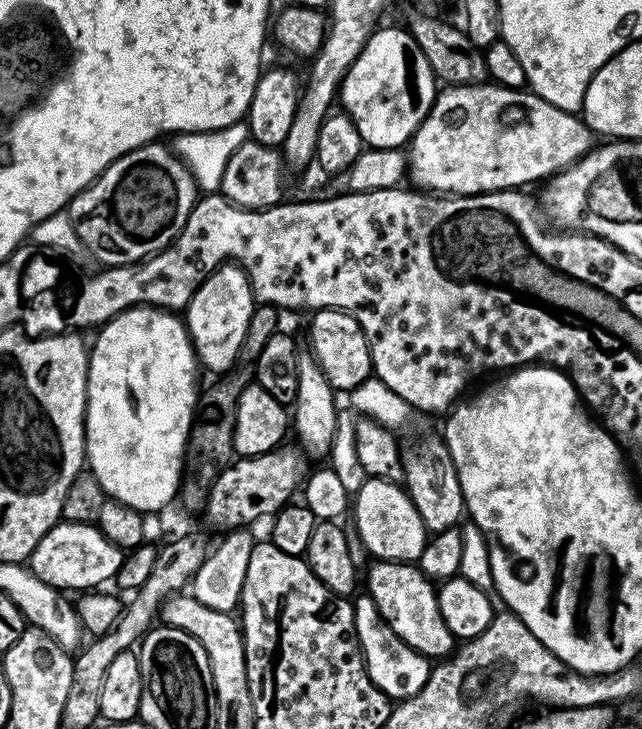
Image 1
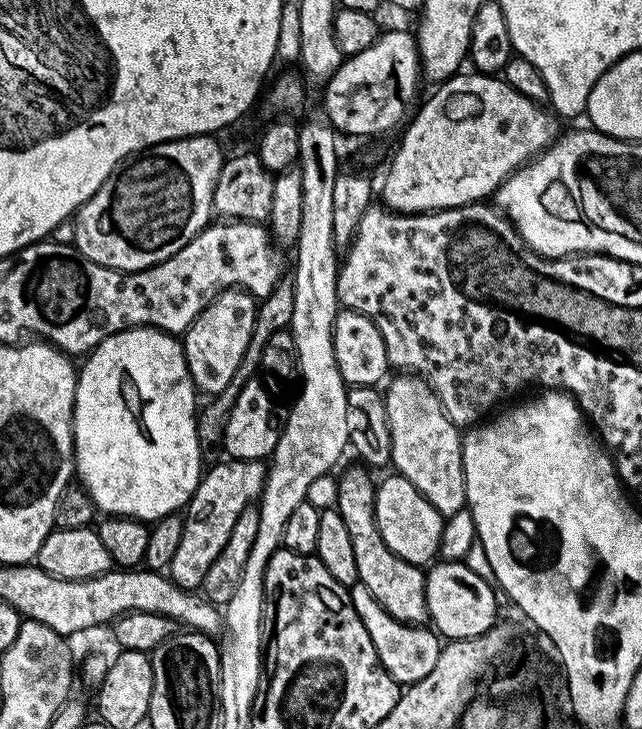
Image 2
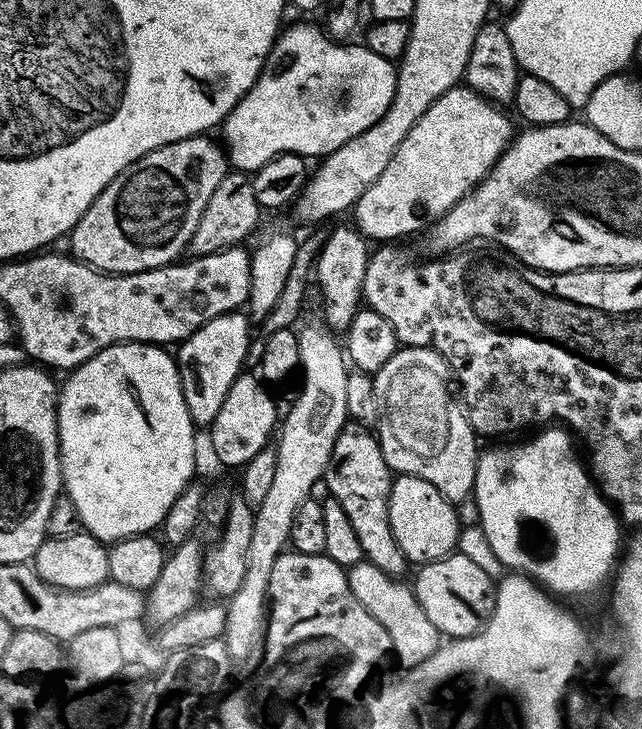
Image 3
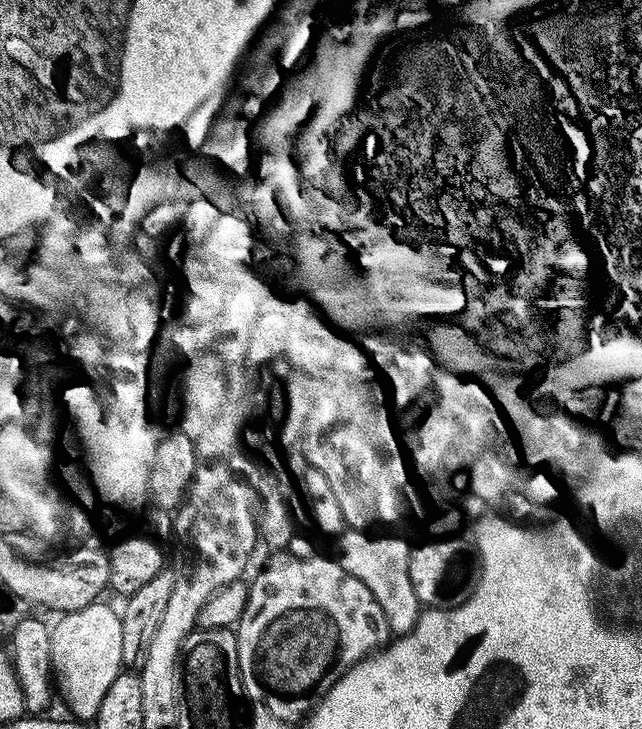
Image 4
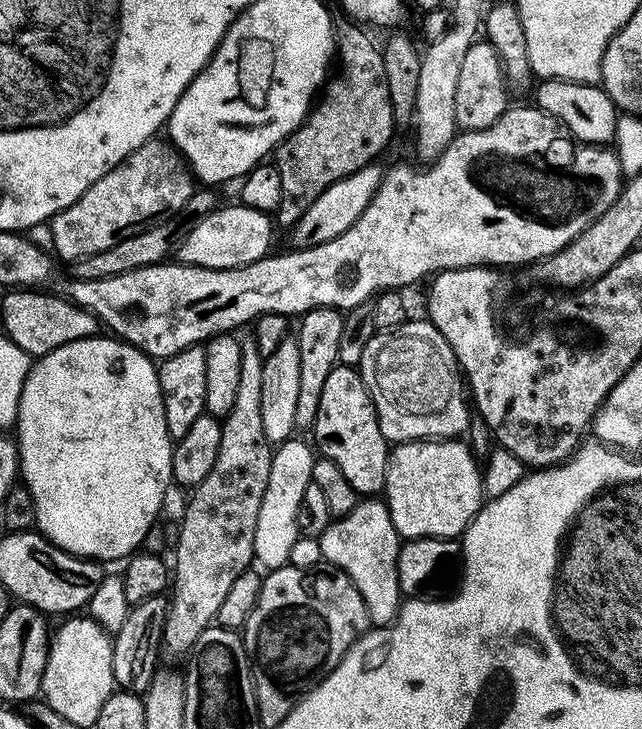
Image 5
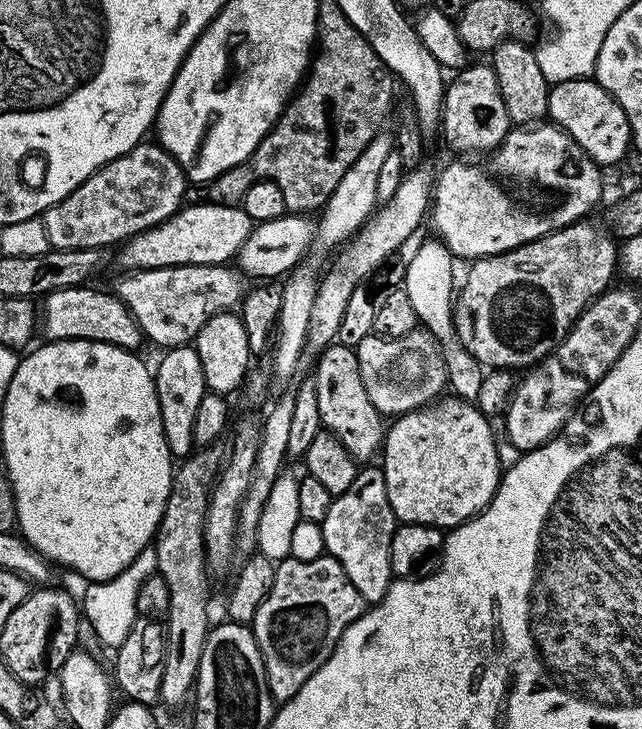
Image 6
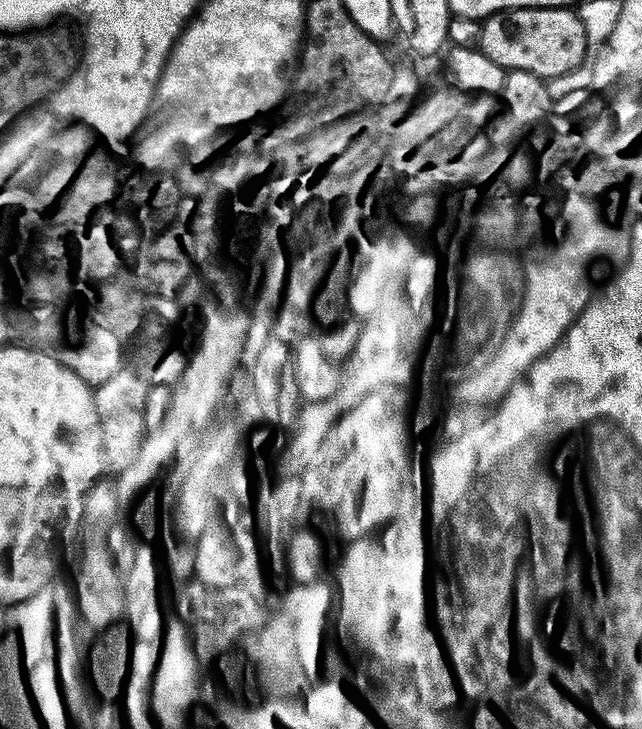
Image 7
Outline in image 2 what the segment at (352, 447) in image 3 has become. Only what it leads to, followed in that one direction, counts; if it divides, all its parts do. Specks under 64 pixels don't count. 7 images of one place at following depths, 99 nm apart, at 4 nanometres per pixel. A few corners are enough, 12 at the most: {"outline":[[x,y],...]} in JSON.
{"outline":[[367,467],[339,474],[336,509],[359,583],[393,617],[388,592],[420,588],[425,573],[386,546]]}

